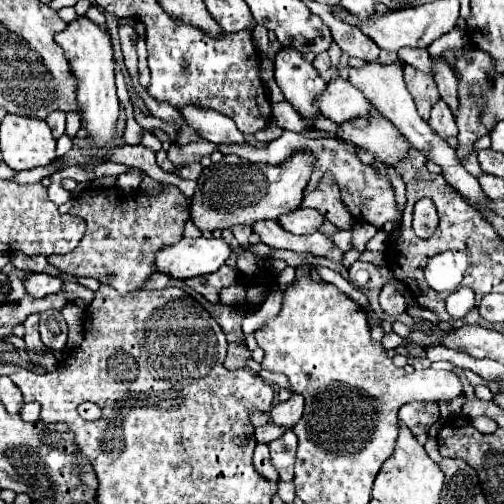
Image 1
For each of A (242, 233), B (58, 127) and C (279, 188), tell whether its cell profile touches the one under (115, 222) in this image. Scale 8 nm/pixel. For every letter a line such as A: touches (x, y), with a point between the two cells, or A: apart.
A: apart
B: apart
C: touches (189, 209)

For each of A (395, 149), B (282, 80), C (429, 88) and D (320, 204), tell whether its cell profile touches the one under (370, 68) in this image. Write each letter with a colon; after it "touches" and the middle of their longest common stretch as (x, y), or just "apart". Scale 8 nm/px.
A: touches (394, 125)
B: apart
C: touches (412, 96)
D: apart

